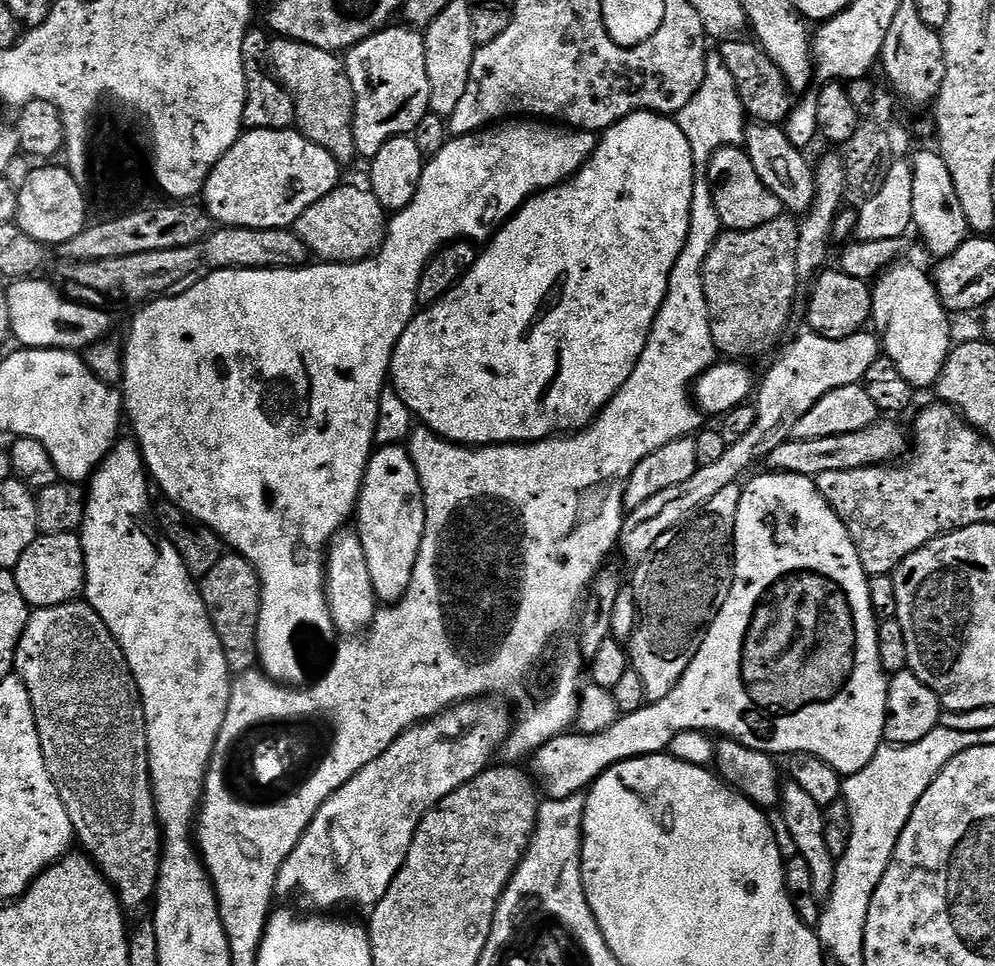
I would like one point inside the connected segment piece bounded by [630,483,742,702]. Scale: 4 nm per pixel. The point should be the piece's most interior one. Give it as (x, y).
(679, 588)

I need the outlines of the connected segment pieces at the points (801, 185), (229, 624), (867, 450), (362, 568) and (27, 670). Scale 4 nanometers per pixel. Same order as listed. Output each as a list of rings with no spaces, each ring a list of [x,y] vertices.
[[[749,123],[744,129],[744,144],[750,162],[754,162],[754,170],[758,170],[758,178],[766,182],[770,194],[782,202],[785,213],[803,214],[809,212],[816,194],[816,174],[813,165],[801,149],[790,142],[783,127],[778,124]]]
[[[225,554],[199,581],[200,596],[226,654],[233,674],[253,671],[258,664],[258,624],[260,618],[260,579],[252,563],[239,554]]]
[[[884,419],[872,424],[866,430],[854,430],[854,434],[830,434],[830,438],[806,438],[805,440],[785,438],[778,446],[774,446],[774,450],[770,450],[766,457],[767,471],[789,472],[795,476],[815,478],[822,474],[830,474],[830,470],[856,470],[899,461],[909,451],[909,433],[905,429],[904,433],[898,425],[891,424],[888,421],[891,419]]]
[[[341,530],[332,538],[326,553],[326,587],[330,618],[341,637],[357,637],[367,633],[378,611],[370,566],[366,566],[366,550],[362,550],[359,531]]]
[[[73,602],[62,606],[37,608],[31,613],[26,622],[26,630],[18,642],[16,651],[15,675],[20,677],[20,683],[26,686],[28,697],[32,703],[32,713],[36,719],[36,729],[40,735],[42,754],[46,758],[48,772],[56,784],[58,794],[66,806],[66,814],[70,814],[72,831],[85,853],[95,860],[97,868],[116,889],[121,908],[129,913],[136,912],[153,903],[156,894],[156,883],[160,881],[160,862],[162,859],[162,833],[160,822],[156,819],[156,799],[152,793],[152,775],[148,769],[148,723],[144,717],[144,704],[140,700],[140,691],[132,676],[130,666],[124,657],[124,651],[114,634],[102,622],[102,618],[87,602]]]

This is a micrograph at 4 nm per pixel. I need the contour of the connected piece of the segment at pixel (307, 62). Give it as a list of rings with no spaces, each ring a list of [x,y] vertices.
[[[276,38],[271,41],[268,59],[274,75],[292,96],[296,107],[295,127],[310,142],[322,146],[342,166],[357,159],[354,146],[354,90],[345,61],[337,53],[327,52],[306,42]]]

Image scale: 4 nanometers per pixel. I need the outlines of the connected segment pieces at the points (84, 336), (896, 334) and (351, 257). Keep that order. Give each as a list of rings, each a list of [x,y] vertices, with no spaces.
[[[16,278],[8,284],[10,326],[17,345],[25,348],[83,350],[109,335],[104,312],[60,312],[60,292],[41,278]]]
[[[897,262],[875,281],[872,288],[872,320],[884,331],[884,336],[882,335],[883,355],[894,362],[902,378],[912,385],[913,389],[931,389],[942,374],[944,363],[954,347],[952,328],[948,325],[948,319],[950,319],[950,313],[936,295],[933,277],[929,273],[927,276],[922,269],[915,268],[912,264]]]
[[[367,187],[336,188],[326,198],[314,202],[306,214],[296,219],[294,231],[306,242],[313,257],[330,264],[356,264],[379,252],[386,231],[386,210]]]

